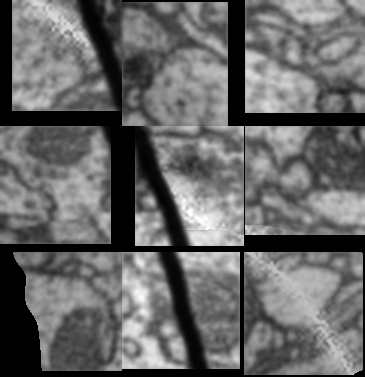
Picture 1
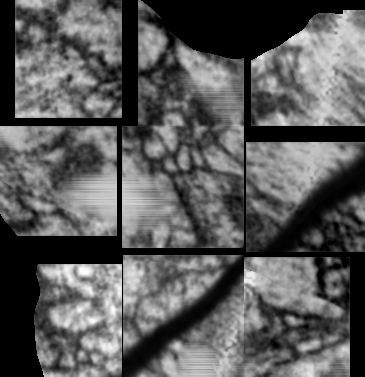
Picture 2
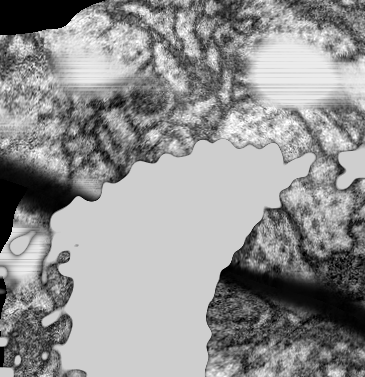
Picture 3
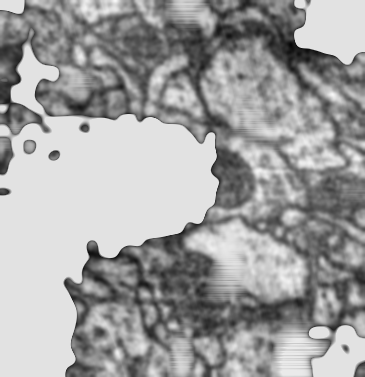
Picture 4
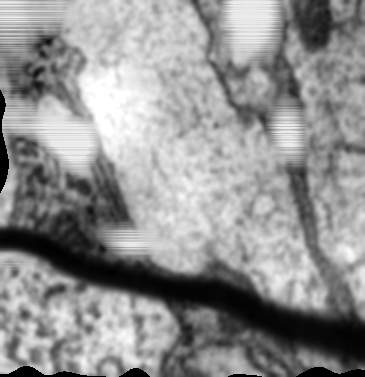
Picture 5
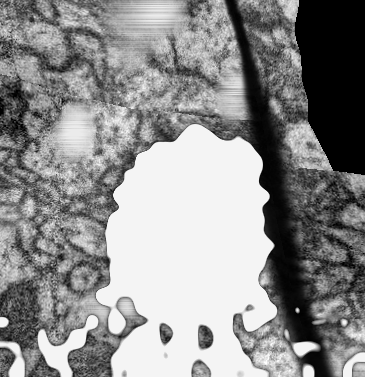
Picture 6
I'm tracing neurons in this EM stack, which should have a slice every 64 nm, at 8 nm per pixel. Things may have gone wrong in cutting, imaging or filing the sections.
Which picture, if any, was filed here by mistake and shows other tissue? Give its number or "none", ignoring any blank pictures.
5

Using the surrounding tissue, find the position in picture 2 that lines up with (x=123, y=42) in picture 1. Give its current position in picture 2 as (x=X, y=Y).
(x=213, y=89)

